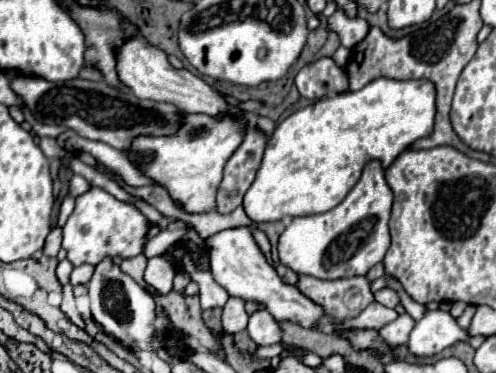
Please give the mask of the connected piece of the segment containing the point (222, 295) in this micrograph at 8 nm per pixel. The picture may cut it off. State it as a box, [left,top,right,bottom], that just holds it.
[183,257,229,309]

